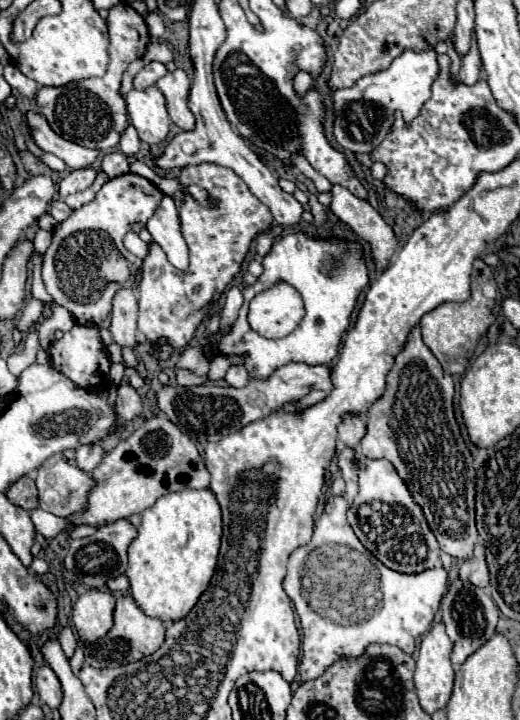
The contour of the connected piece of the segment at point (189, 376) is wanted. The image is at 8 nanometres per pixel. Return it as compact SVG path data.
M178 369L178 371L176 371L176 379L178 379L180 385L202 385L202 383L208 381L206 375L200 377L200 375L196 375L196 373L188 371L188 369Z

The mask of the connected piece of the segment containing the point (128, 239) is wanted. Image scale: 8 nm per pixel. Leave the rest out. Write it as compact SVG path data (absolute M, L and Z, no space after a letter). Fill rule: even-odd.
M128 233L128 235L124 237L124 245L126 245L126 249L128 249L130 253L134 253L138 259L144 259L144 257L148 255L148 245L146 245L136 233Z

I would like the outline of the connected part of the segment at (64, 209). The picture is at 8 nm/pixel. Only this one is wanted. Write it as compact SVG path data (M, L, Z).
M61 200L53 201L50 205L50 215L56 219L56 221L64 221L72 211L70 208Z

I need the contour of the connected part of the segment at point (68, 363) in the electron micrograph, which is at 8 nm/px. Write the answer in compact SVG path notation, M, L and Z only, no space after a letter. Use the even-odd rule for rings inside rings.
M74 325L68 333L64 333L62 339L54 341L50 347L50 365L66 375L76 387L82 389L94 389L94 387L108 387L108 373L110 373L110 359L108 351L100 339L98 327L86 327L86 325Z

